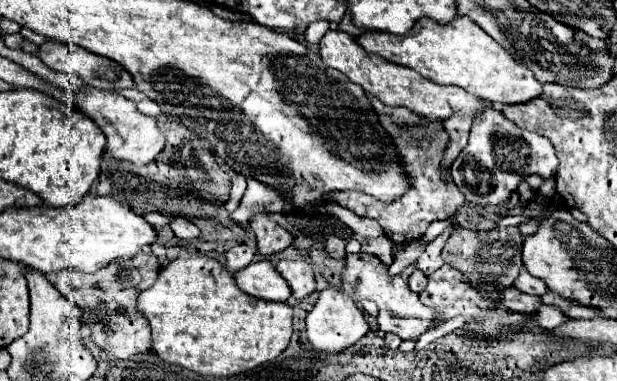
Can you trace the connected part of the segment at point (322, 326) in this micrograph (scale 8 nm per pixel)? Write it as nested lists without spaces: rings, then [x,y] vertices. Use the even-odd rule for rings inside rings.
[[[325,289],[321,293],[319,301],[307,315],[305,323],[307,323],[305,331],[307,331],[309,343],[313,345],[315,351],[321,351],[321,353],[341,353],[349,347],[353,347],[369,331],[369,325],[363,319],[363,311],[353,303],[353,299],[347,299],[337,289]]]

